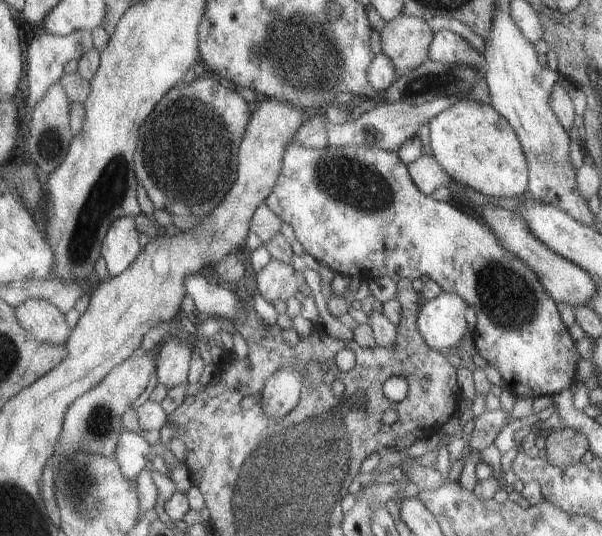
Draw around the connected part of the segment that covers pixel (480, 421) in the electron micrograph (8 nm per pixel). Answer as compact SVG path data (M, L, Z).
M484 410L477 417L473 417L474 426L472 432L466 439L466 446L471 451L480 452L485 447L488 447L498 432L509 422L508 411Z

